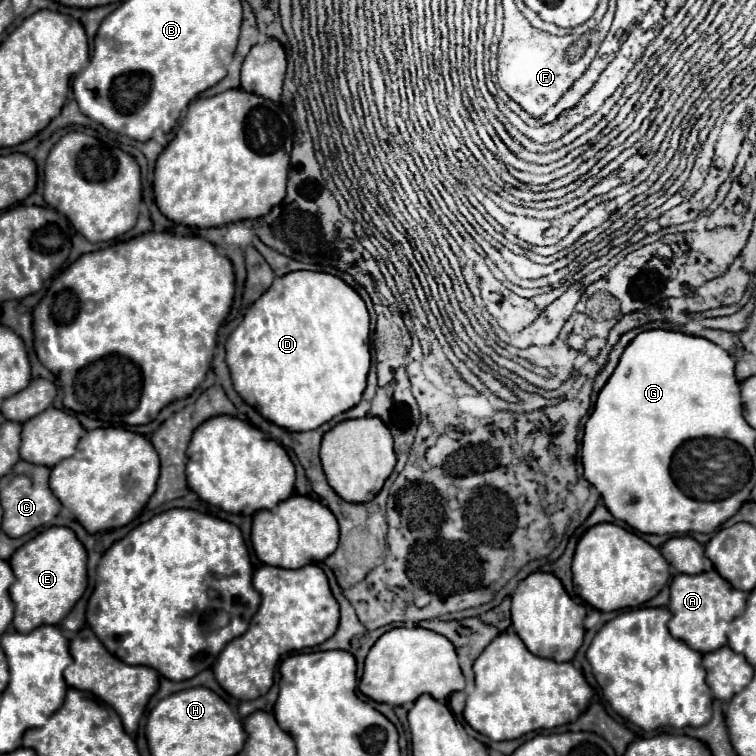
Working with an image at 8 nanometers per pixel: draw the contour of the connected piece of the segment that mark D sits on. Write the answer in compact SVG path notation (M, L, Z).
M302 270L302 272L290 272L290 274L282 276L282 278L276 278L272 282L272 286L246 310L242 324L226 340L226 364L230 368L234 390L258 414L262 414L272 424L276 424L276 426L280 426L284 430L290 430L290 432L314 430L314 428L322 426L324 422L332 420L334 416L354 408L360 402L362 392L366 390L366 376L368 376L368 368L370 368L370 316L368 316L368 310L364 306L364 300L346 282L342 282L340 278L336 278L332 274Z

